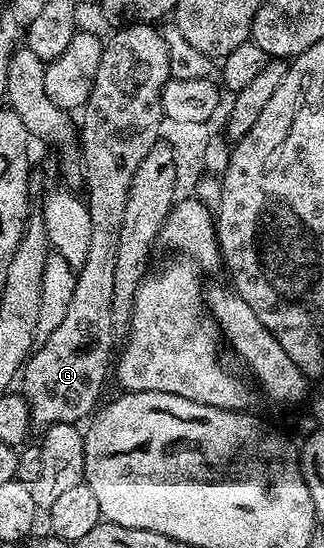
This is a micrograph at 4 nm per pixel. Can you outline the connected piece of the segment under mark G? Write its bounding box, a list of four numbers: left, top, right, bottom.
[20,22,172,425]

